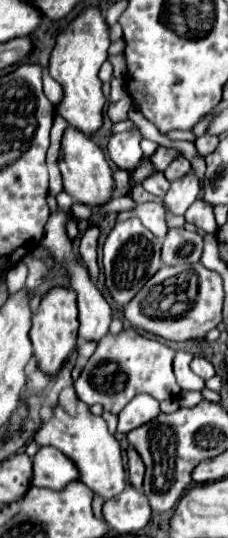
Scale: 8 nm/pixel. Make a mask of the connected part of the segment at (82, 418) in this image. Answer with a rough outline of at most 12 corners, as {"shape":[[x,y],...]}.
{"shape":[[78,401],[56,405],[34,441],[66,453],[104,501],[126,487],[120,445]]}

